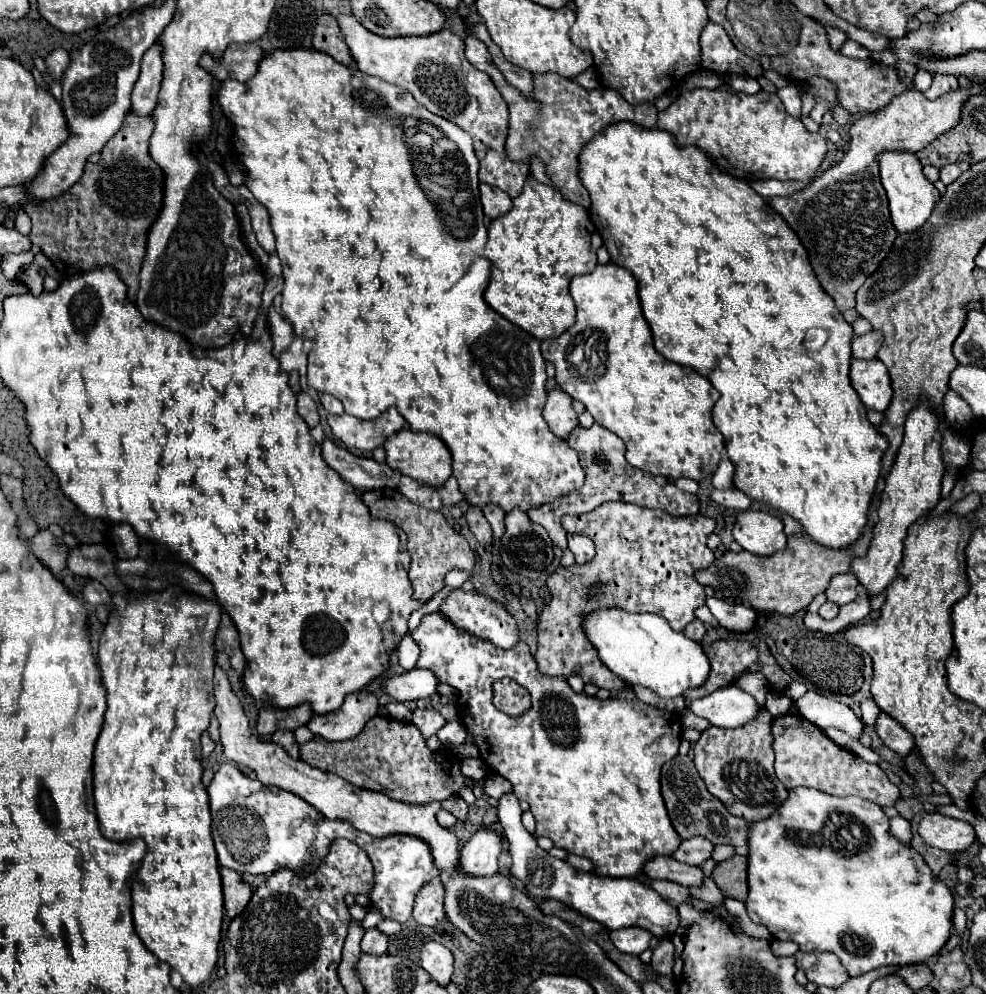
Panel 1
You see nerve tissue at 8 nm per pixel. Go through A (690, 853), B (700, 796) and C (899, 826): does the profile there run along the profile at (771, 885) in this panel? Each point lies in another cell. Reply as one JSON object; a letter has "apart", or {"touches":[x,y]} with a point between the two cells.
{"A":"apart","B":{"touches":[748,833]},"C":{"touches":[895,836]}}

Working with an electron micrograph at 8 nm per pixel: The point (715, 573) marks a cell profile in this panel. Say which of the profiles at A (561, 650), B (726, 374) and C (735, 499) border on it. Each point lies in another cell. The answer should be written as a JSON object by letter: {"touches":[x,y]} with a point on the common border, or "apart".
{"A":{"touches":[702,568]},"B":{"touches":[835,548]},"C":"apart"}

